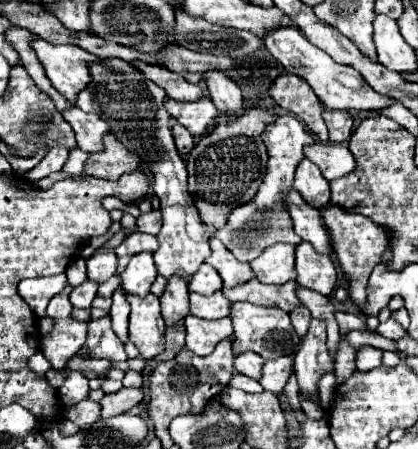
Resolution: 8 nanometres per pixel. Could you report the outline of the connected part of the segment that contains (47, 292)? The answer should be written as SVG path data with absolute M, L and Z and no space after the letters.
M66 274L46 276L46 278L28 278L22 280L18 286L20 296L32 308L38 318L46 318L48 302L66 286Z

